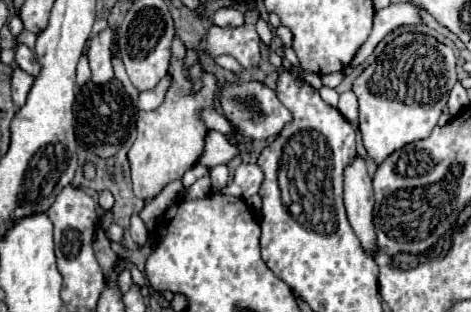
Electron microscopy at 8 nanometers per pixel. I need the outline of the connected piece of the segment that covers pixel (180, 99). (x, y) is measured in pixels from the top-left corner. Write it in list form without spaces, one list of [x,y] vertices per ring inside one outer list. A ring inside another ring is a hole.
[[[179,36],[173,38],[171,52],[171,86],[165,94],[165,100],[157,110],[137,114],[137,140],[127,152],[133,190],[135,196],[141,200],[155,198],[169,182],[179,180],[187,170],[197,164],[197,158],[201,158],[201,150],[205,148],[205,134],[209,132],[201,118],[201,110],[215,108],[215,96],[219,92],[217,76],[207,72],[201,62],[193,62],[193,66],[185,64],[187,46]],[[197,80],[201,80],[203,86],[201,90],[193,92],[193,84]]]

